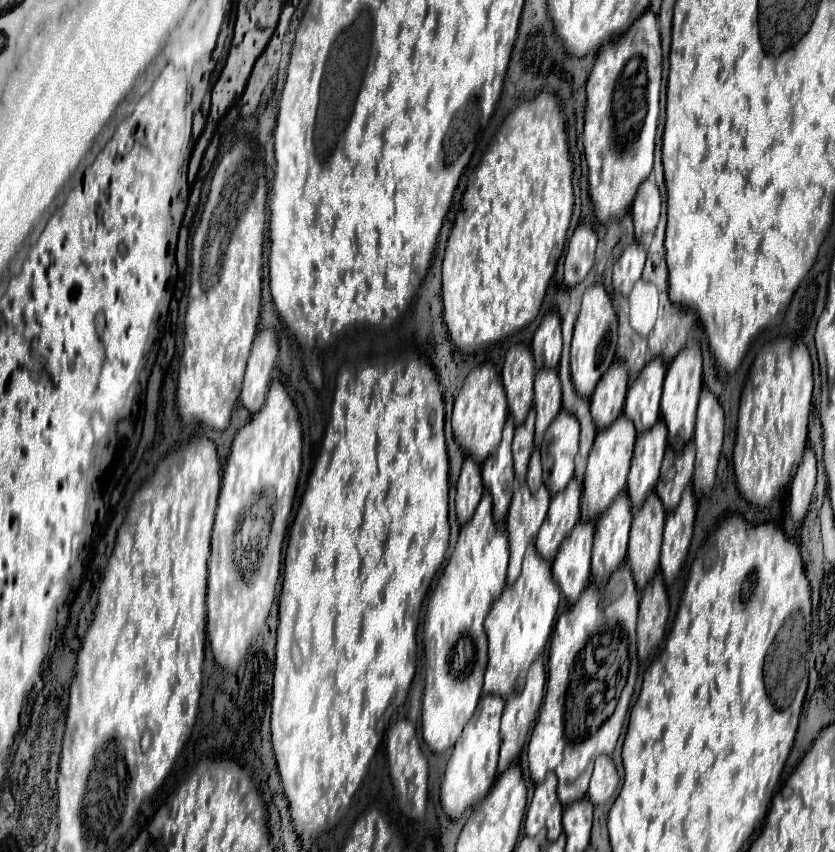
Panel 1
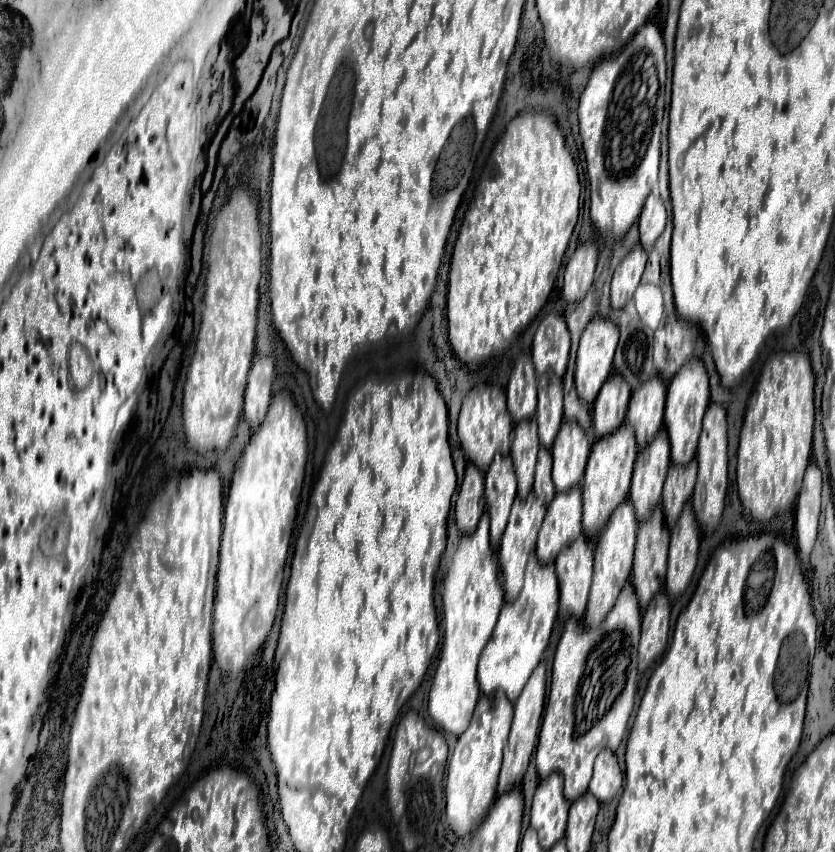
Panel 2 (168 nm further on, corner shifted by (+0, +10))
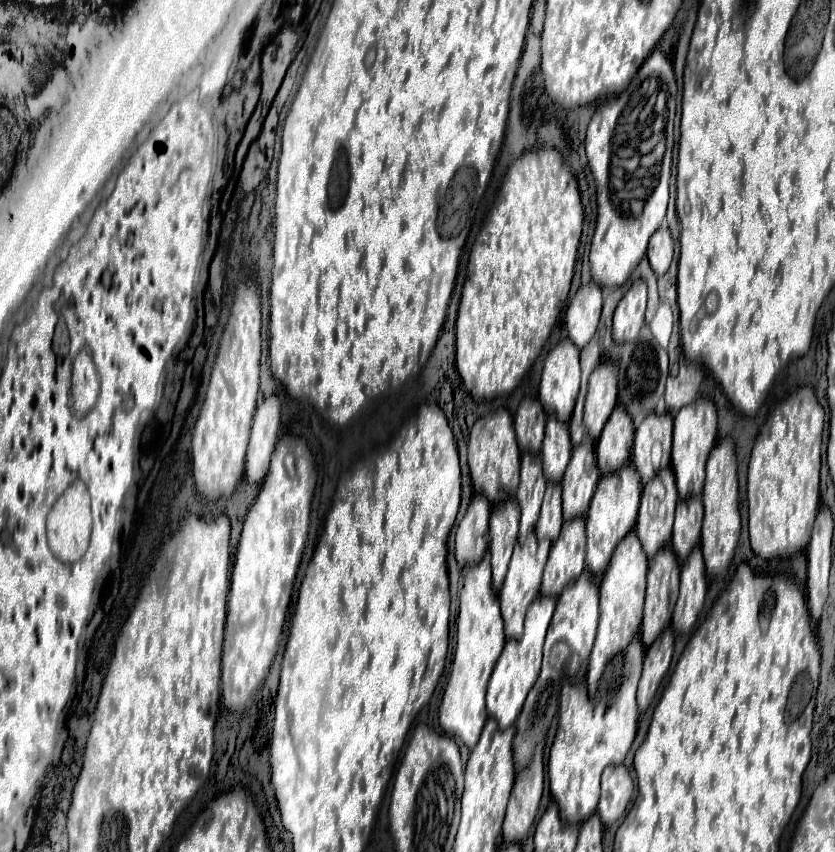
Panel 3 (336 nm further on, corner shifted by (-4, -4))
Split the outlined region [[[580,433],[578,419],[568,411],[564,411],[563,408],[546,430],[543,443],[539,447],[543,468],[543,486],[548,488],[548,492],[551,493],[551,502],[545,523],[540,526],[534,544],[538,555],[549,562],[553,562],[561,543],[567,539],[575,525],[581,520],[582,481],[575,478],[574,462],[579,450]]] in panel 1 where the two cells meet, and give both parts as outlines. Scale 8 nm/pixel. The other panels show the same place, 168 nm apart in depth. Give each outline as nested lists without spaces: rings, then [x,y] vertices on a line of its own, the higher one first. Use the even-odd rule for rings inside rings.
[[[560,410],[550,424],[539,447],[543,468],[543,486],[551,496],[558,495],[575,478],[575,458],[579,447],[580,423],[574,415]]]
[[[573,478],[564,491],[551,496],[545,523],[540,526],[534,542],[542,559],[553,562],[561,543],[581,520],[581,488],[582,481]]]

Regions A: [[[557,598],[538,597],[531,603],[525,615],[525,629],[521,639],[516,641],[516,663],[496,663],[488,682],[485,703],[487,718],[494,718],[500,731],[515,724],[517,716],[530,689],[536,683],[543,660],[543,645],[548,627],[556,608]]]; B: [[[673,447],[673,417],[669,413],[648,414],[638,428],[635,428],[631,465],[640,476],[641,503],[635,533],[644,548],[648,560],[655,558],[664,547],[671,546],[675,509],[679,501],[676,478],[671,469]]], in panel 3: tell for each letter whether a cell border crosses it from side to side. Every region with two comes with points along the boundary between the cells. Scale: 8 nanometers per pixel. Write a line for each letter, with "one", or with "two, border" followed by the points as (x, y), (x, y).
A: one
B: two, border (670, 467), (662, 468), (642, 487)

